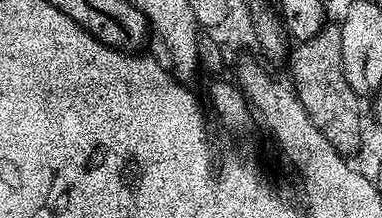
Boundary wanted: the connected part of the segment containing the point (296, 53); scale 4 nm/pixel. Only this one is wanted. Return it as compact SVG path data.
M324 24L323 30L313 35L313 39L298 42L290 50L290 61L289 81L295 94L301 99L307 117L313 119L317 131L321 131L321 135L329 139L329 143L340 155L348 159L354 158L354 153L363 141L363 121L359 118L360 98L345 79L339 25Z

